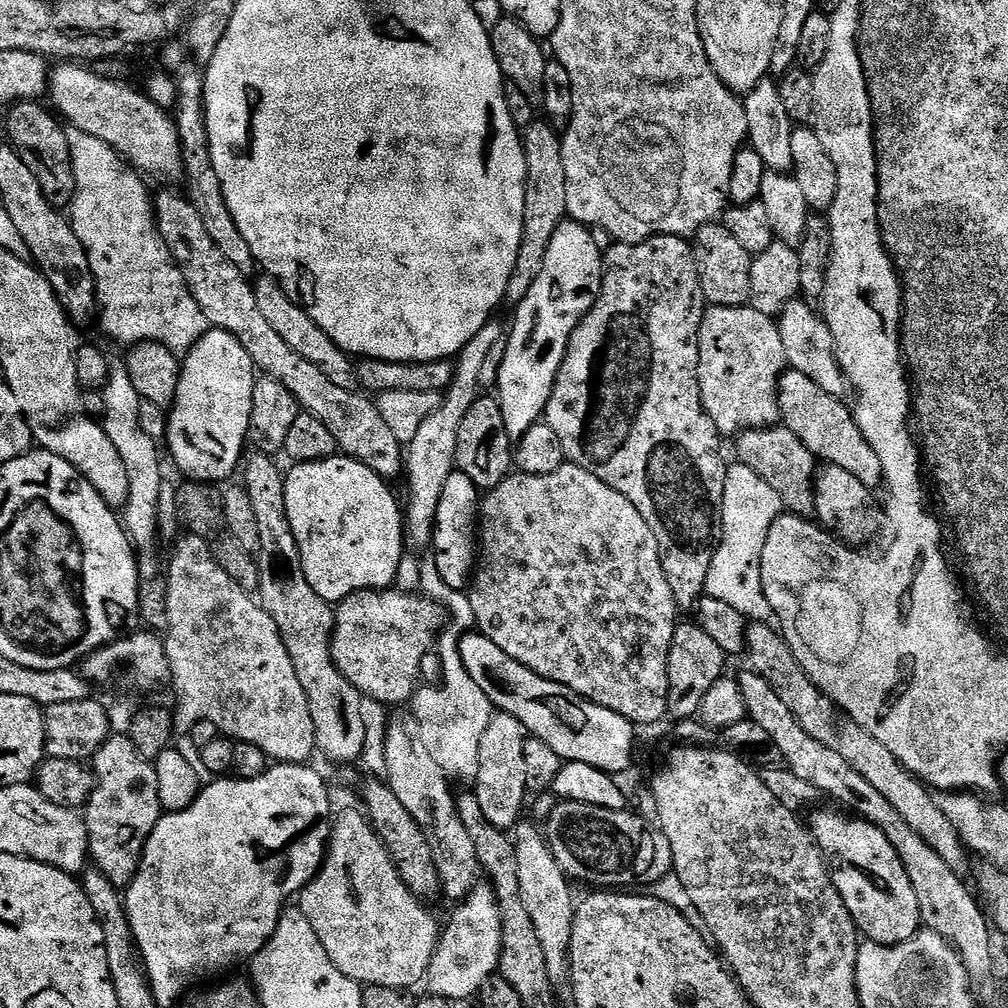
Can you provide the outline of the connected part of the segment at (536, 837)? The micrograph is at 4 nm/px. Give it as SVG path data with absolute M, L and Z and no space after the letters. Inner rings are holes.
M517 823L514 829L514 843L518 858L518 886L522 890L522 902L530 913L530 922L538 930L538 942L542 942L542 954L546 954L546 970L550 974L553 989L567 985L570 980L570 938L572 937L572 914L574 899L568 889L569 877L558 866L554 854L548 849L543 831L532 824Z

